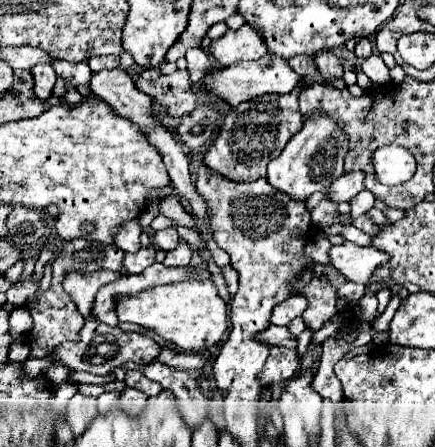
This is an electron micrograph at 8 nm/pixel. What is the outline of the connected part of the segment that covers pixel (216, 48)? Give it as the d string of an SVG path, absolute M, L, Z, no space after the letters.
M243 24L239 30L227 30L225 36L213 40L209 52L219 62L219 66L229 66L243 60L259 60L267 54L267 48L265 42L257 36L257 32Z

